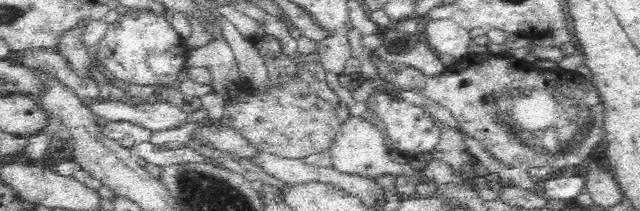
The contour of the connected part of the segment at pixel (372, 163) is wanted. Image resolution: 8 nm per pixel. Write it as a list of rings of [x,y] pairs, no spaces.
[[[351,115],[338,128],[334,135],[334,142],[329,148],[331,151],[332,167],[342,174],[358,175],[368,178],[378,178],[378,176],[404,175],[409,177],[412,183],[431,183],[424,179],[425,174],[419,168],[413,168],[411,164],[400,164],[395,162],[389,155],[387,141],[384,131],[378,123],[372,122],[366,116]]]

